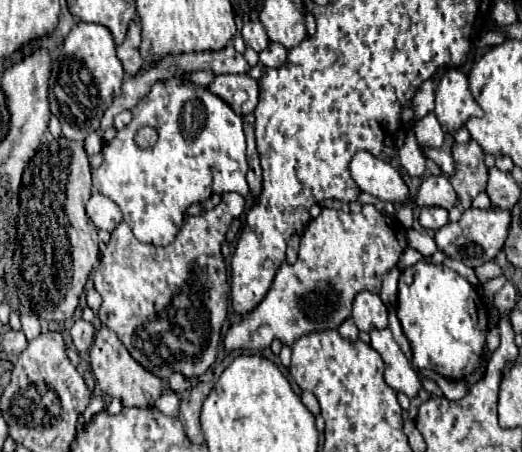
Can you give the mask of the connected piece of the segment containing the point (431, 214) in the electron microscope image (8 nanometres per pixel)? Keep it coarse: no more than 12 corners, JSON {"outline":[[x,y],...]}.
{"outline":[[424,207],[420,225],[436,231],[448,223],[448,211]]}

